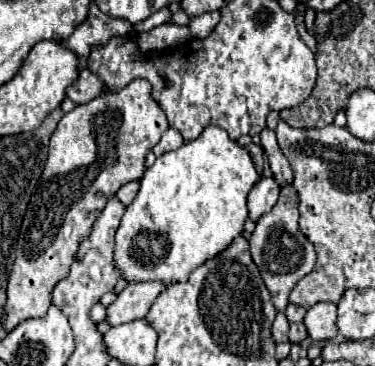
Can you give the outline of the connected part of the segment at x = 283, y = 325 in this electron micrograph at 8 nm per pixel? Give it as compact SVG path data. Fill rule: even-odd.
M279 312L279 314L277 314L277 318L275 318L275 322L273 322L271 332L273 332L273 338L275 338L275 342L277 342L277 344L287 340L287 334L289 334L289 320L287 320L287 316L285 316L283 312Z

